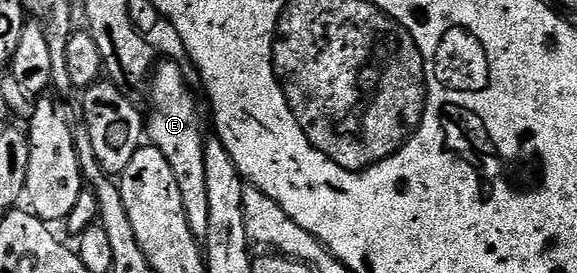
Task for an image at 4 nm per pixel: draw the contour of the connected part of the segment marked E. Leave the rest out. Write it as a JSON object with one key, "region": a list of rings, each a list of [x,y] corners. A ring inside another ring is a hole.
{"region":[[[164,62],[155,67],[150,79],[152,111],[146,114],[146,138],[166,156],[170,168],[174,168],[174,180],[178,180],[178,192],[182,192],[182,204],[194,236],[203,240],[206,228],[210,228],[210,196],[207,192],[206,152],[204,122],[196,107],[196,98],[188,87],[188,78],[176,62]]]}

